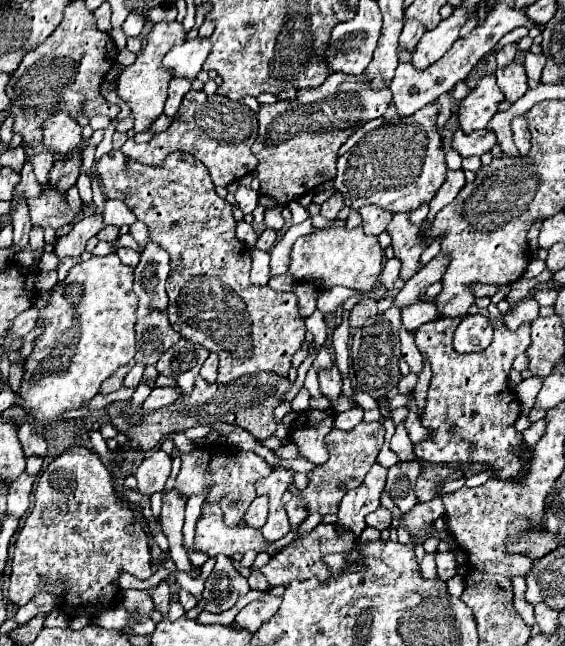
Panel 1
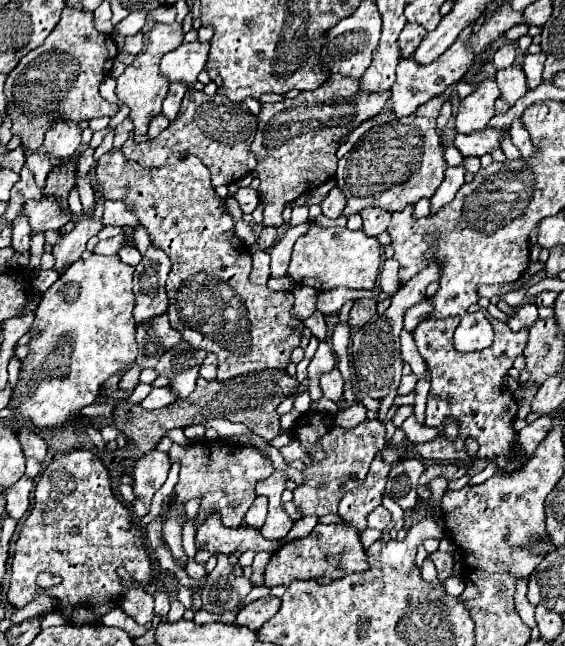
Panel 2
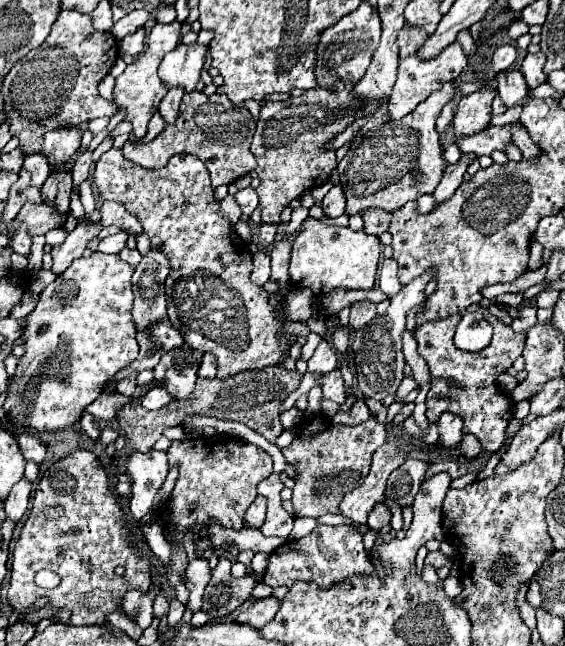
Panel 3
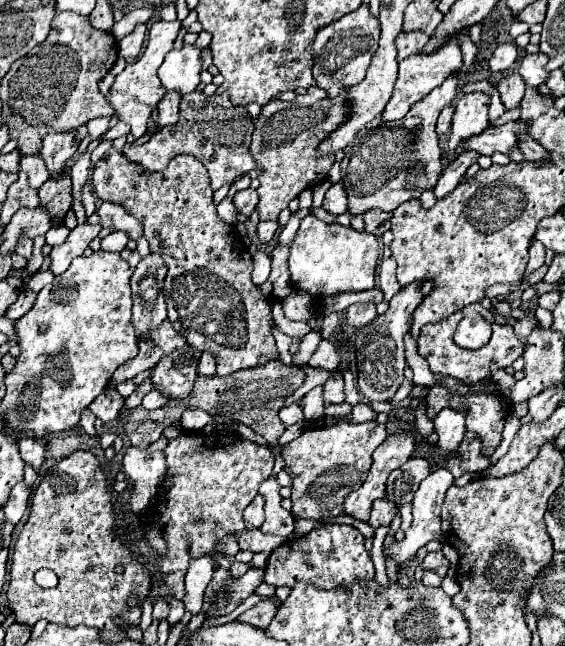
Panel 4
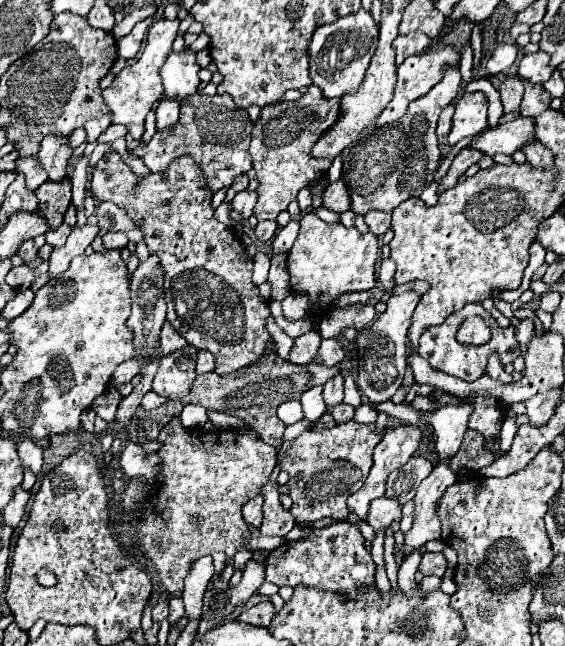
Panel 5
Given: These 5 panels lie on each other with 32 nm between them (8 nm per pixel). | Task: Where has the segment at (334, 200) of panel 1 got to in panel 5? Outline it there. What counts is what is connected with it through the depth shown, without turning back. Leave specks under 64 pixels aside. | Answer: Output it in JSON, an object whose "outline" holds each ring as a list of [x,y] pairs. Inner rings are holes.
{"outline":[[[338,180],[338,182],[332,182],[326,192],[324,192],[324,208],[332,210],[332,212],[346,212],[350,208],[350,196],[348,196],[348,190],[344,188],[344,182]]]}

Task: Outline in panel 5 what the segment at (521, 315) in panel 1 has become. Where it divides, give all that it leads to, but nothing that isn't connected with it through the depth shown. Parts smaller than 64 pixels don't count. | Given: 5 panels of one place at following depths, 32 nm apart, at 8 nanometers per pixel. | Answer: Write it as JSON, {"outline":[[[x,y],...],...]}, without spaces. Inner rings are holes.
{"outline":[[[520,320],[520,324],[516,326],[516,338],[520,340],[522,354],[528,350],[528,340],[532,338],[532,334],[534,334],[534,322],[532,320]]]}

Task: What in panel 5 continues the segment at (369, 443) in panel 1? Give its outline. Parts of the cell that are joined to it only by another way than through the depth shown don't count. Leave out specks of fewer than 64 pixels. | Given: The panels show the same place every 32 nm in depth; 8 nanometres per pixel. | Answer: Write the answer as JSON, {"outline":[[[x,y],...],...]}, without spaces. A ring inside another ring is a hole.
{"outline":[[[350,420],[326,430],[312,428],[302,432],[296,440],[284,442],[278,448],[278,460],[282,470],[290,474],[290,512],[296,522],[316,522],[326,516],[344,520],[348,516],[344,500],[364,484],[372,466],[372,452],[382,436],[384,430],[378,430],[376,424],[358,424]]]}

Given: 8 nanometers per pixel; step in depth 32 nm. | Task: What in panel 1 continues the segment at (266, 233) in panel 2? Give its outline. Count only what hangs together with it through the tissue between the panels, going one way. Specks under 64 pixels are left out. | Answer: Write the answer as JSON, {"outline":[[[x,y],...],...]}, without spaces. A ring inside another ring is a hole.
{"outline":[[[266,228],[266,230],[260,234],[260,238],[258,238],[258,242],[256,242],[256,248],[264,250],[264,252],[270,252],[272,246],[274,246],[274,242],[276,242],[276,232],[270,230],[270,228]]]}

